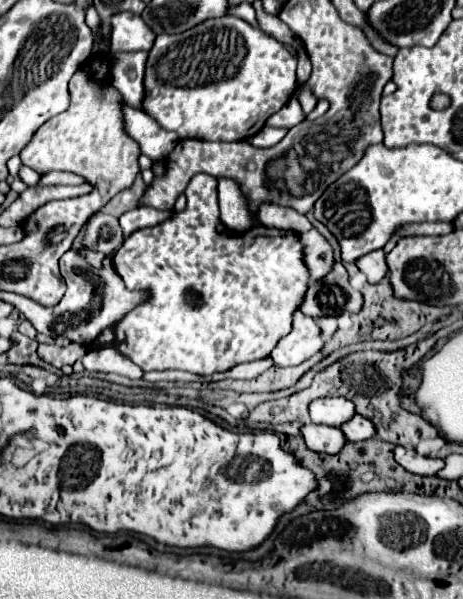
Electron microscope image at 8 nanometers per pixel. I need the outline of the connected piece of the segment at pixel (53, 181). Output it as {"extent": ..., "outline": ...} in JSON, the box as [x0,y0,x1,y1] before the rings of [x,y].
{"extent":[39,172,85,186],"outline":[[[49,172],[41,176],[39,186],[61,186],[61,184],[81,184],[81,182],[85,180],[71,172]]]}

